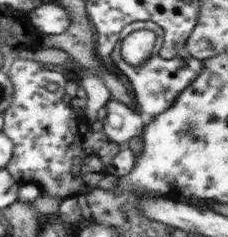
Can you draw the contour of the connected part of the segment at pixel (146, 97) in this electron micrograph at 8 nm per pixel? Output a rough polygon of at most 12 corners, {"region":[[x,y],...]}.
{"region":[[164,32],[151,57],[137,67],[123,61],[121,42],[111,54],[135,95],[136,112],[159,116],[201,74],[192,57],[160,56]]}

